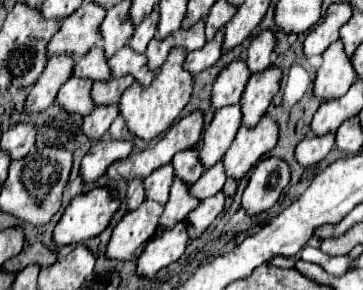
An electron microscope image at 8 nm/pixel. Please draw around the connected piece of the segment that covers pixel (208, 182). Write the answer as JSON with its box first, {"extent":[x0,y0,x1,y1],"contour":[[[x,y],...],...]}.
{"extent":[190,161,226,201],"contour":[[[220,161],[202,173],[202,177],[190,187],[190,193],[192,193],[192,197],[204,201],[206,197],[216,195],[222,189],[224,181],[226,181],[226,175],[224,175],[224,165]]]}

